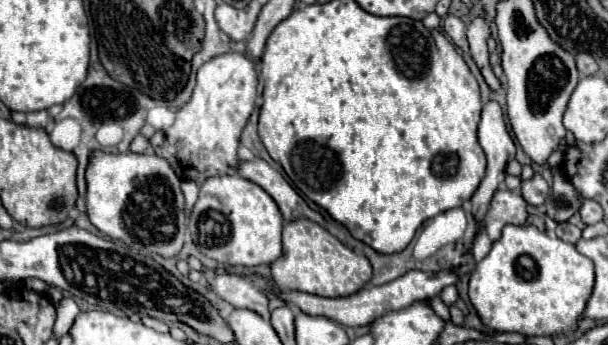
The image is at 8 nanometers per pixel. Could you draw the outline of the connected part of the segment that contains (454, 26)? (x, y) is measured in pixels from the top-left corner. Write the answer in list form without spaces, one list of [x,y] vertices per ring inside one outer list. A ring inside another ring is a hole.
[[[445,16],[443,26],[445,26],[445,32],[451,36],[453,44],[459,46],[465,54],[469,54],[469,42],[467,42],[467,36],[465,36],[465,24],[463,24],[463,20],[459,20],[455,16]]]

